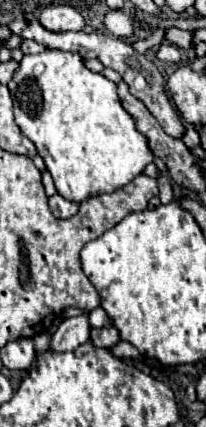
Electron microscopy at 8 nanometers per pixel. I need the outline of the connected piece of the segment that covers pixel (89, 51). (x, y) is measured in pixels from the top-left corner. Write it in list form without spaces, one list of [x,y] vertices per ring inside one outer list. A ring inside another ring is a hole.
[[[32,19],[26,23],[26,29],[20,33],[22,39],[32,39],[36,43],[40,43],[42,47],[50,47],[50,49],[60,49],[60,51],[76,51],[80,53],[84,59],[100,59],[104,67],[110,67],[114,71],[118,71],[122,75],[122,79],[128,83],[130,93],[140,99],[146,109],[156,117],[156,121],[162,125],[162,129],[170,135],[170,137],[182,137],[184,127],[180,123],[180,117],[176,113],[176,109],[172,107],[168,93],[166,93],[166,85],[164,85],[164,77],[158,71],[158,67],[154,65],[154,61],[146,59],[144,55],[140,55],[130,43],[120,41],[116,37],[104,35],[104,33],[84,33],[84,31],[74,31],[74,33],[50,33],[48,29],[42,29],[42,23],[38,19]]]

